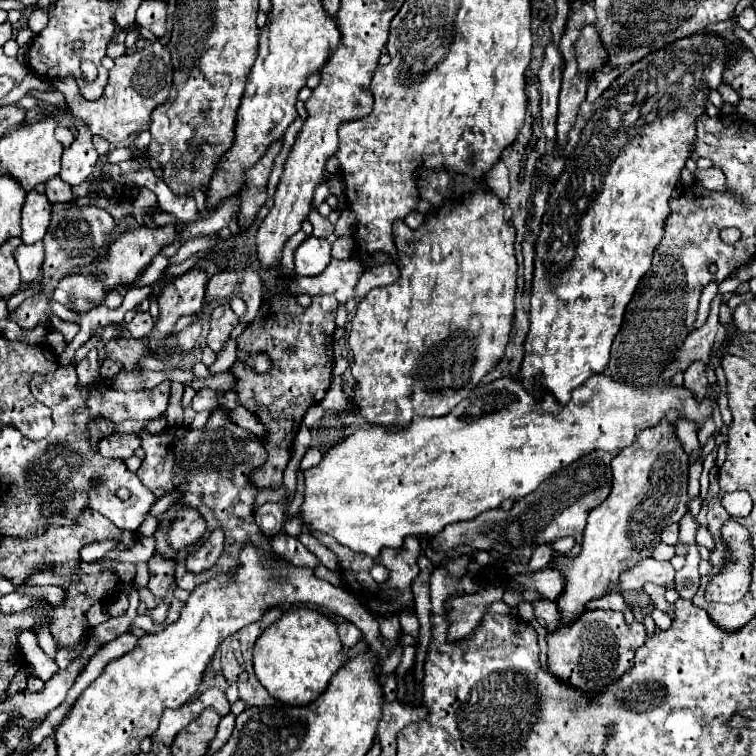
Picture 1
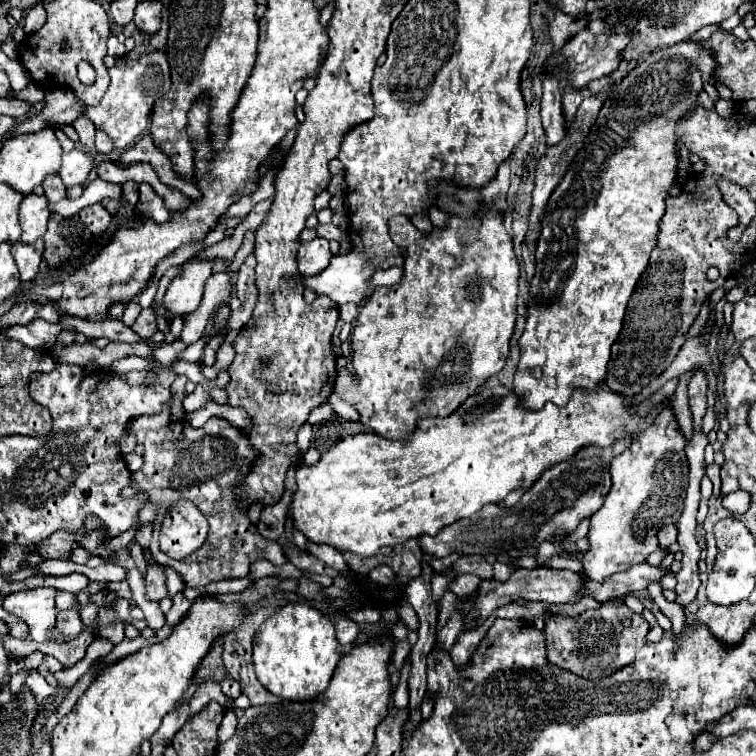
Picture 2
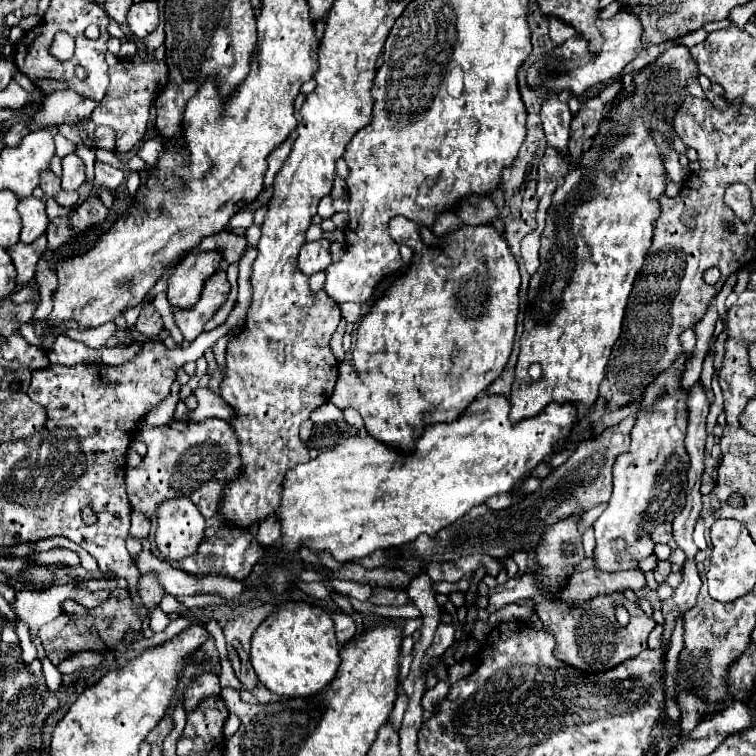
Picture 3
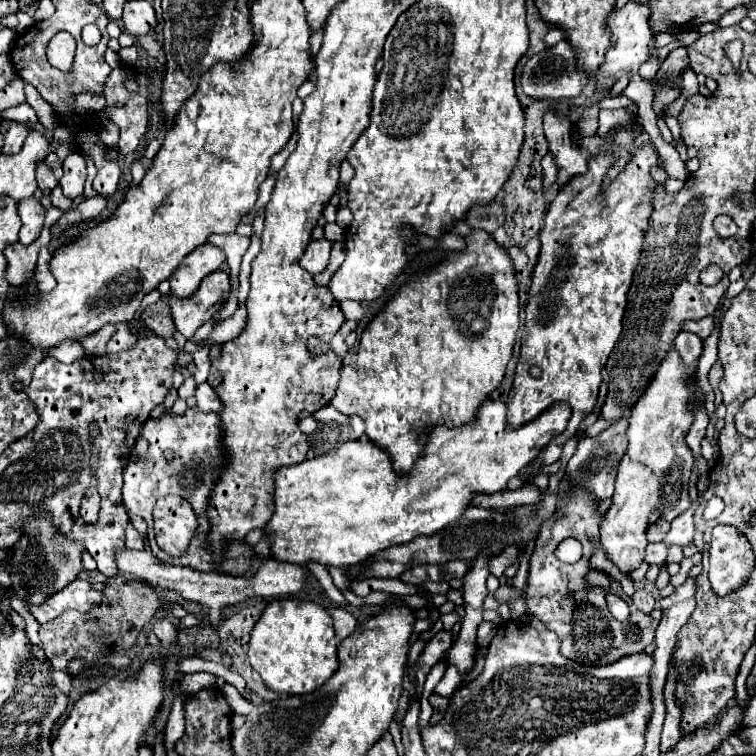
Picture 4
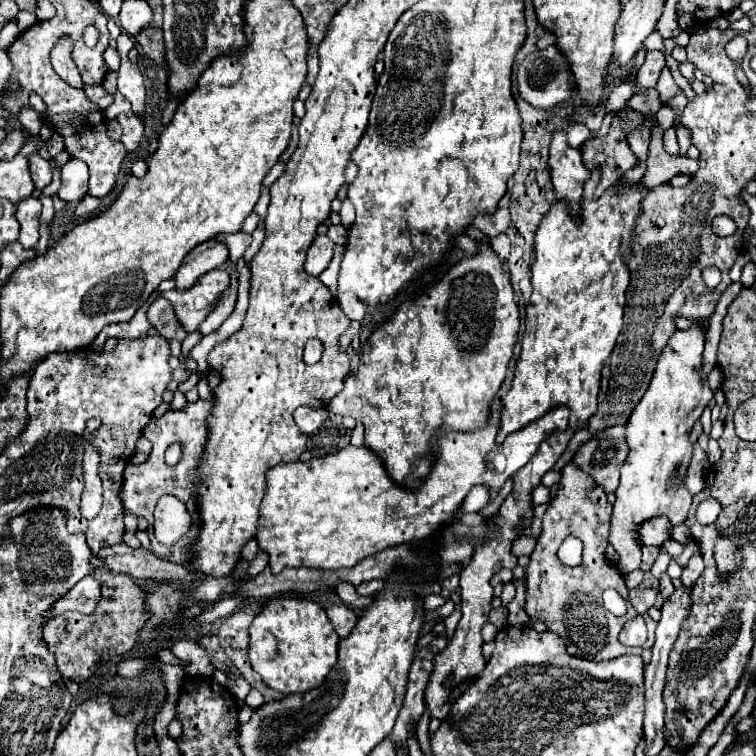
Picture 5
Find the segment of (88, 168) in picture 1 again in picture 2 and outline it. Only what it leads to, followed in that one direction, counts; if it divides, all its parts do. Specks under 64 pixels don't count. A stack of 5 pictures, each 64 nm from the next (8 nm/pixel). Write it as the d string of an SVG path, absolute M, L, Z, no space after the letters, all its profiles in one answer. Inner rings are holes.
M82 116L72 126L76 128L82 146L86 146L92 152L92 156L96 156L96 148L94 148L94 132L96 132L96 128L94 128L94 124L86 116ZM80 150L66 152L62 156L62 168L60 168L60 178L66 188L72 188L76 184L82 184L92 170L92 158Z

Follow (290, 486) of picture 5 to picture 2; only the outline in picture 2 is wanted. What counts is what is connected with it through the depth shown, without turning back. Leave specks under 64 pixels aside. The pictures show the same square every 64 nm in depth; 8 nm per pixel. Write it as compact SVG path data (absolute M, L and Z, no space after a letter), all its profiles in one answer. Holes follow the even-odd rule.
M504 386L484 388L470 396L452 416L420 420L410 440L392 442L376 436L374 432L356 434L326 450L318 464L300 466L296 470L296 492L292 496L288 516L292 518L294 528L300 530L308 542L328 544L338 552L346 550L358 556L374 556L384 546L398 546L422 534L436 536L440 528L472 516L484 504L504 502L512 490L530 488L544 470L570 460L570 456L586 444L606 448L626 434L634 438L640 428L652 424L654 416L656 410L646 418L638 418L634 410L622 404L622 396L604 392L602 386L590 392L576 390L570 404L564 408L546 404L540 412L528 412L520 404L518 396L506 392Z

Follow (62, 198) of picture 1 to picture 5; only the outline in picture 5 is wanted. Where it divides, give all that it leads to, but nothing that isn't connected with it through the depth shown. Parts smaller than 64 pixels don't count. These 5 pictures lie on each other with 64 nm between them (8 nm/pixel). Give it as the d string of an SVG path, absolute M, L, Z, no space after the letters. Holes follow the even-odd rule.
M32 154L28 158L30 162L30 174L32 174L32 182L38 190L46 188L50 182L52 182L52 170L50 170L50 164L48 160L44 160L40 154Z

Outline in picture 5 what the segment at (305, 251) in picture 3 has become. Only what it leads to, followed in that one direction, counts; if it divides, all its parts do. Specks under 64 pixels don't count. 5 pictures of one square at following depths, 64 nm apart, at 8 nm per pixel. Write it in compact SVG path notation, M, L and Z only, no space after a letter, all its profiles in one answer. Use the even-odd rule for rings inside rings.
M316 236L316 240L312 242L312 246L308 250L304 270L312 276L320 276L326 270L326 266L330 264L332 254L334 254L334 242L328 236Z

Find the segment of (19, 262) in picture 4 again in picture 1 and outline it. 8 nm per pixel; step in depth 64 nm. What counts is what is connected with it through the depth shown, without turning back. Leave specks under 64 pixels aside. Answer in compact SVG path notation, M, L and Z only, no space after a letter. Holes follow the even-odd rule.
M36 242L32 246L20 244L14 250L14 258L16 258L16 264L20 268L22 282L30 284L40 274L40 266L42 266L42 260L44 260L44 246L42 246L42 242Z

